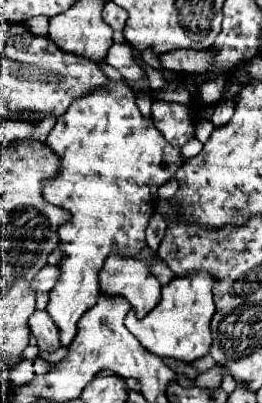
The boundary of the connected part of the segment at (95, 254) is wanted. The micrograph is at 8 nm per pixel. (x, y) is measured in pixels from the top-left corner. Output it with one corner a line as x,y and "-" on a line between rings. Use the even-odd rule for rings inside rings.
112,79
112,87
96,87
96,91
90,91
88,95
74,99
68,111
62,117
58,117
54,129
46,139
46,145
62,157
64,169
60,169
56,179
44,183
44,199
72,213
72,219
58,231
60,249
64,251
64,257
60,261
62,277
50,291
50,303
46,307
60,331
60,345
68,347
76,335
78,319
90,307
94,307
98,299
100,283
96,275
100,273
104,259
110,253
132,255
146,245
144,231
148,227
150,217
156,213
158,187
174,177
174,173
182,165
182,157
180,149
170,145
164,139
164,135
156,131
154,123
142,117
142,113
136,107
136,93
124,79

